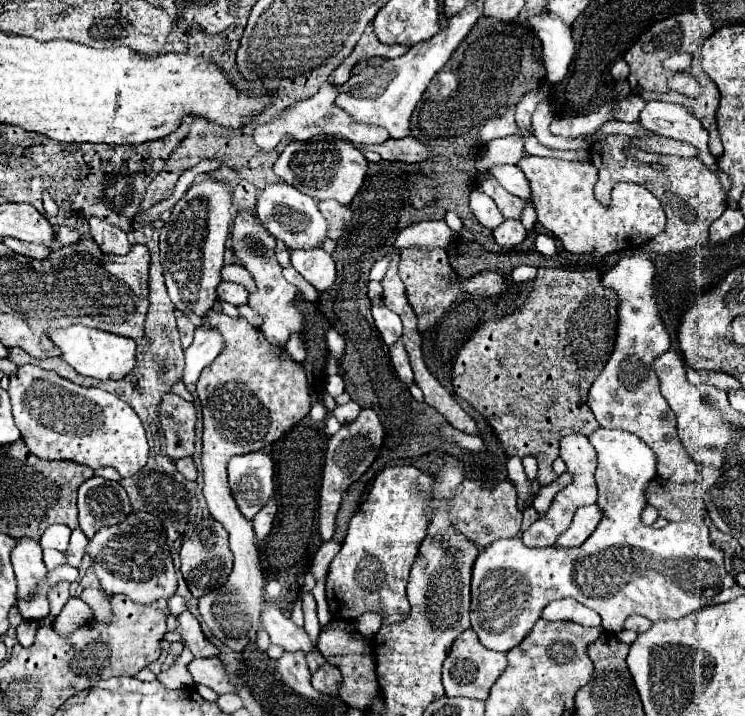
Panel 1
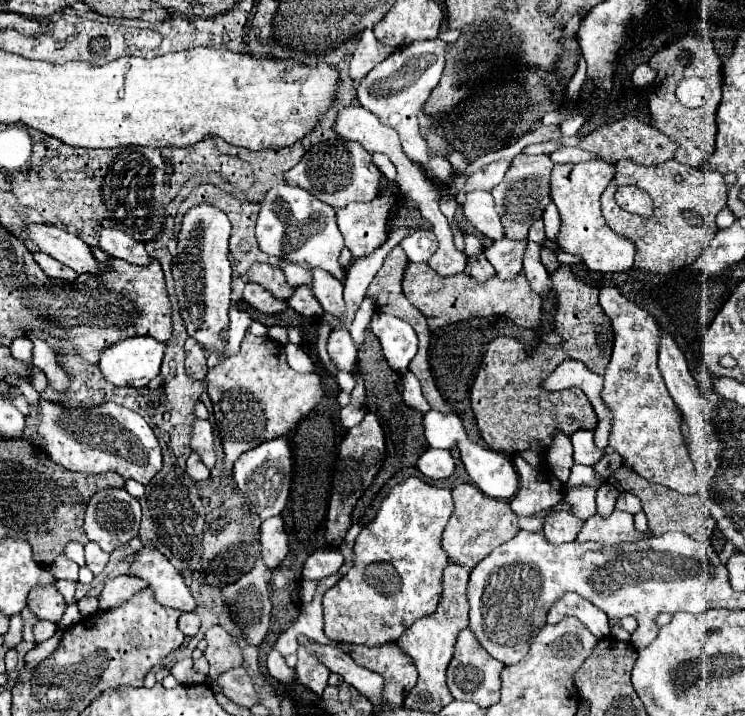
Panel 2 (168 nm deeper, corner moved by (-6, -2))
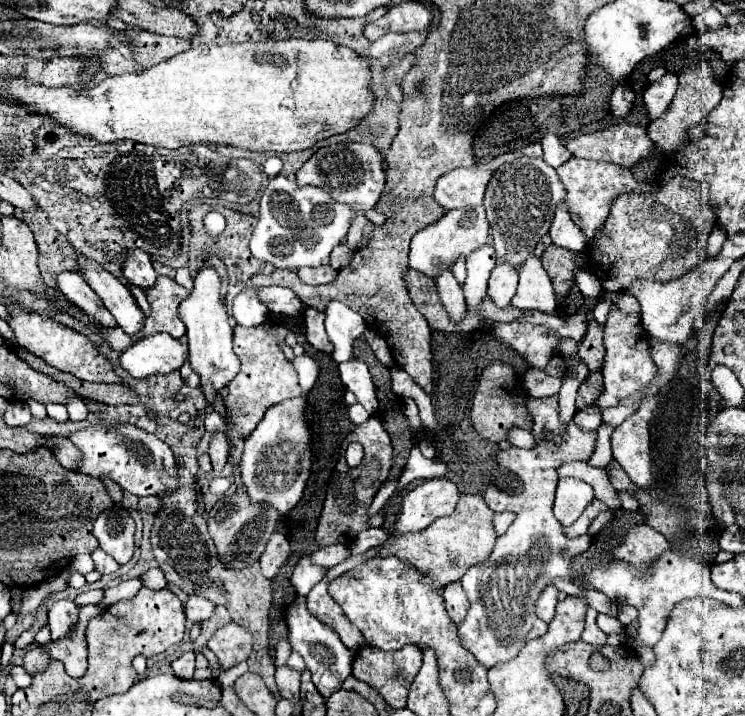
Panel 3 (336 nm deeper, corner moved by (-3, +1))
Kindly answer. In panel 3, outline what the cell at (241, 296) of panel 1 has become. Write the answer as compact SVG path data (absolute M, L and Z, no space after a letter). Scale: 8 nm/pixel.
M263 286L255 288L259 300L275 314L285 314L285 316L297 316L303 312L301 300L287 288L281 286Z

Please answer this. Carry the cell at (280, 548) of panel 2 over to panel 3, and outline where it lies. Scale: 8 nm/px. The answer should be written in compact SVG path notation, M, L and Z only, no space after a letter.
M273 532L267 546L265 546L265 552L261 554L259 558L259 564L261 564L261 572L265 578L273 578L279 570L279 566L287 560L291 548L289 548L289 542L287 538L281 534L281 532Z

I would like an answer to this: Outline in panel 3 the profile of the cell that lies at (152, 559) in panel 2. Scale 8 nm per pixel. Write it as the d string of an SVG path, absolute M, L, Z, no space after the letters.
M187 594L187 600L185 600L185 616L191 620L191 622L203 622L207 618L211 618L213 614L213 608L215 604L197 596L197 594Z

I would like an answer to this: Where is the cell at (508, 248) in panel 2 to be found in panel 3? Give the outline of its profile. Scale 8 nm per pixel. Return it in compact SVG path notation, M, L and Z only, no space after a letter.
M507 260L497 262L497 266L491 272L487 296L493 298L493 302L503 308L511 302L517 290L517 268L513 268Z

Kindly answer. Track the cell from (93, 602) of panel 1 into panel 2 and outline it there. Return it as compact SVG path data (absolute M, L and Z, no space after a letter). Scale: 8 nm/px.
M82 597L78 601L78 609L80 609L80 615L88 617L88 615L92 615L92 613L98 611L98 599L96 597Z

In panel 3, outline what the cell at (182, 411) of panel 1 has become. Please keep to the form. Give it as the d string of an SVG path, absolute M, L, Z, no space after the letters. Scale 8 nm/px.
M215 430L213 432L213 438L209 442L209 458L211 458L211 464L213 464L213 470L221 470L225 464L227 464L227 454L229 454L229 444L227 444L227 438L221 430Z

